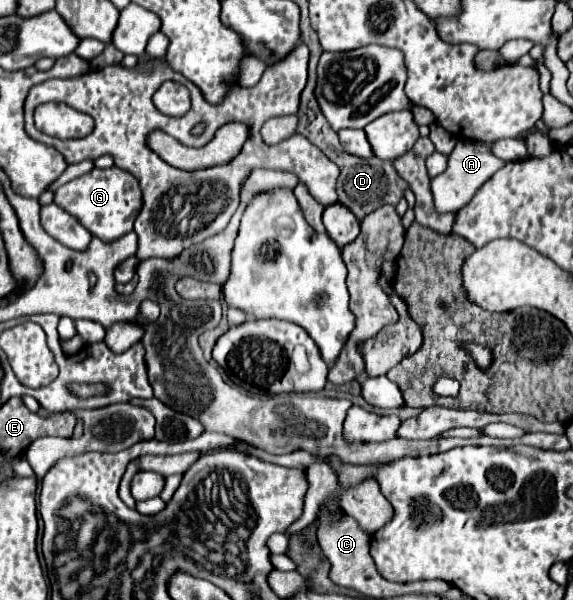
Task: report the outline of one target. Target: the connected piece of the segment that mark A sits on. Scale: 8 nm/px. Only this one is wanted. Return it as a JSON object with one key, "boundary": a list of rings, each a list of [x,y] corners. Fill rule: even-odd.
{"boundary":[[[458,140],[456,148],[450,154],[446,172],[440,174],[440,176],[436,176],[432,180],[432,184],[430,184],[436,210],[438,212],[458,212],[460,208],[464,208],[472,200],[472,196],[476,194],[476,190],[494,172],[498,172],[504,164],[506,164],[504,160],[500,160],[498,156],[492,154],[488,142],[480,142],[480,140]]]}

